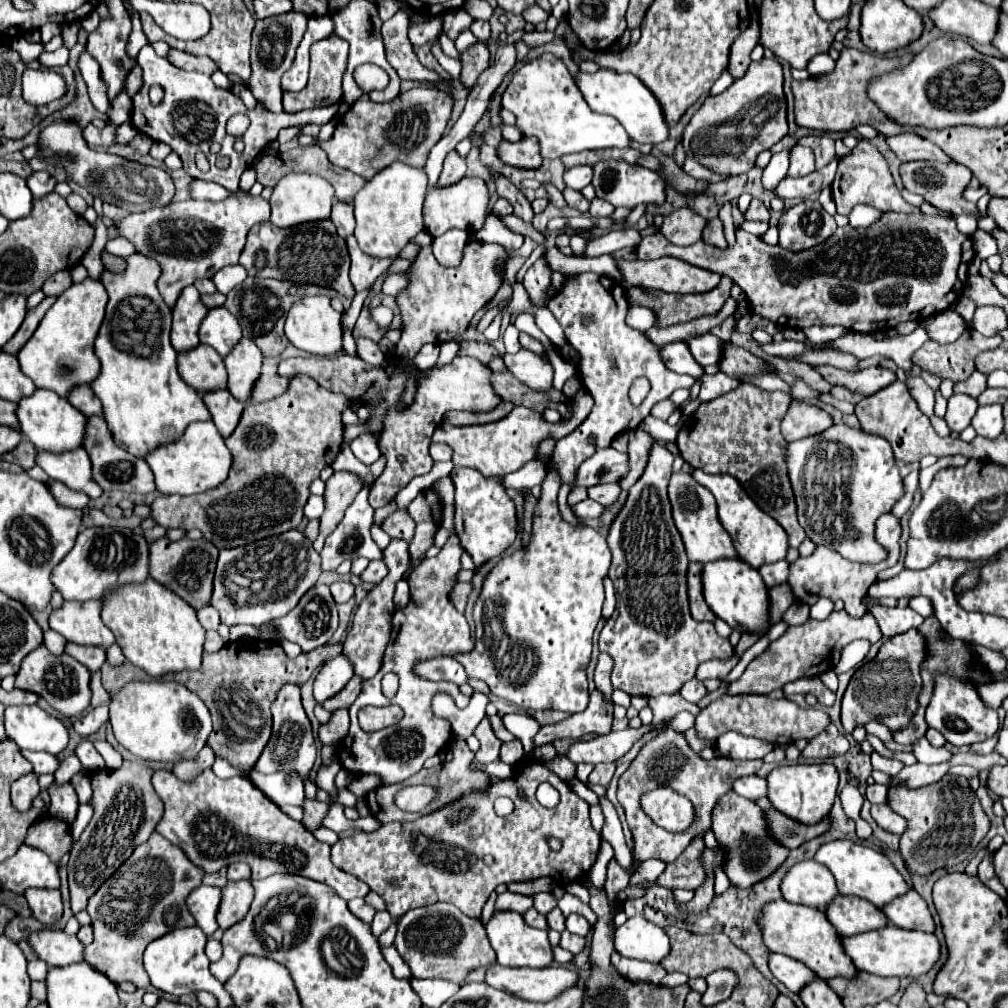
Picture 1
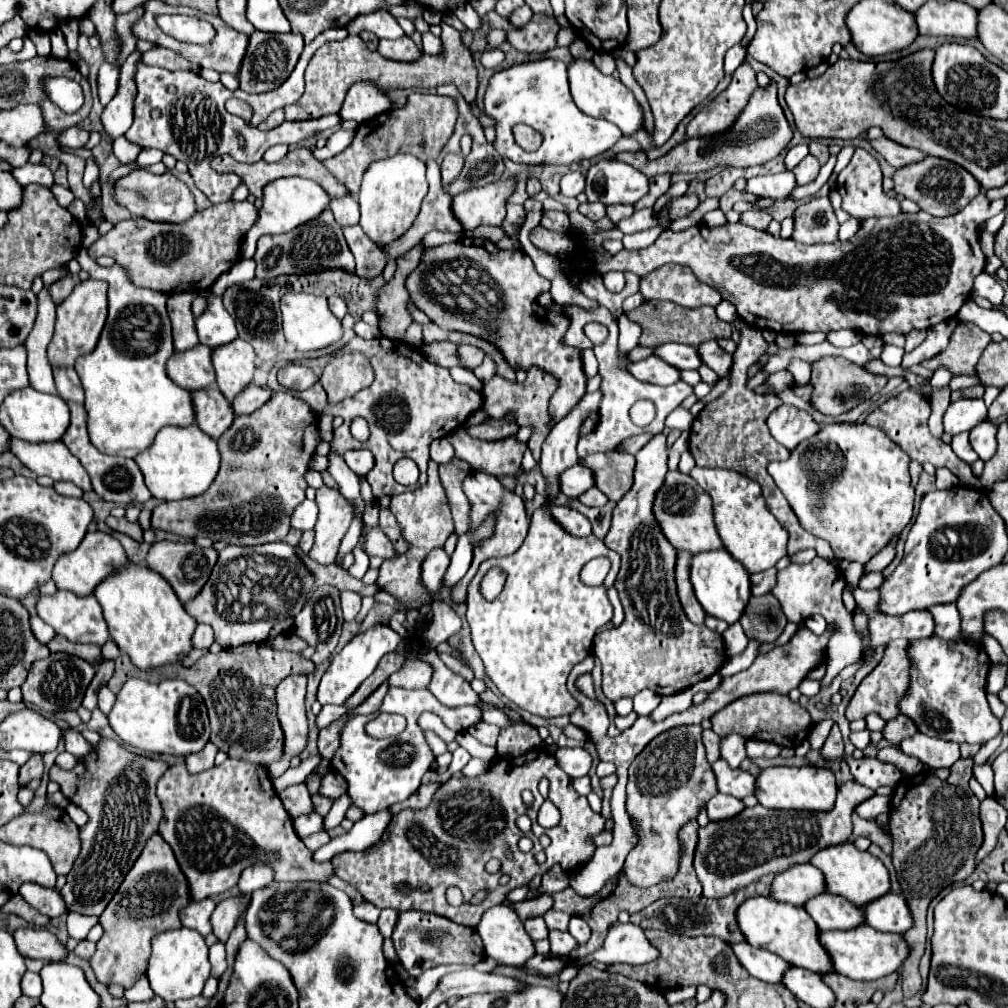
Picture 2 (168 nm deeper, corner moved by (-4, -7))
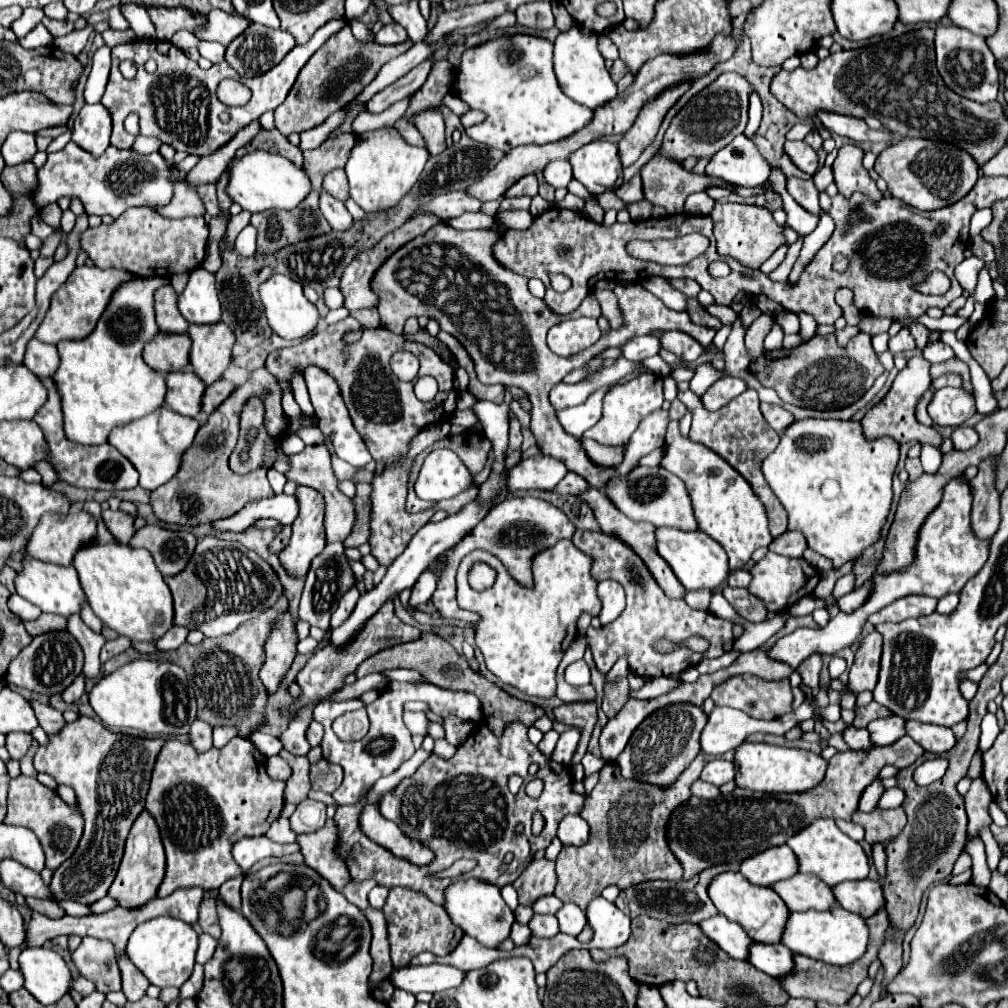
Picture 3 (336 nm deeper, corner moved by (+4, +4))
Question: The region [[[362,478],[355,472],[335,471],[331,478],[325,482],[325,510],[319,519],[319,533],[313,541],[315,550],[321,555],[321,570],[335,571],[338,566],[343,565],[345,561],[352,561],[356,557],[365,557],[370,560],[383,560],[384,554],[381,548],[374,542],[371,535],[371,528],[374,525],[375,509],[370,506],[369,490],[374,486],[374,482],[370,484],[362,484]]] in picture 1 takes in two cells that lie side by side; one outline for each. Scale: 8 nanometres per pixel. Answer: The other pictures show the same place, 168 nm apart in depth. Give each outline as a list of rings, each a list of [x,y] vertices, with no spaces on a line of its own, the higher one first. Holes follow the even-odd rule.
[[[335,471],[325,482],[325,510],[319,519],[319,533],[313,541],[317,552],[322,551],[325,538],[336,529],[344,513],[363,488],[362,478],[355,472]]]
[[[375,481],[363,485],[363,488],[360,489],[352,504],[346,509],[339,525],[325,538],[322,551],[319,552],[319,555],[321,555],[321,570],[335,571],[345,561],[352,561],[356,557],[365,557],[370,560],[383,560],[383,551],[374,542],[371,535],[371,528],[374,525],[375,509],[370,506],[369,490],[374,486],[374,483]]]

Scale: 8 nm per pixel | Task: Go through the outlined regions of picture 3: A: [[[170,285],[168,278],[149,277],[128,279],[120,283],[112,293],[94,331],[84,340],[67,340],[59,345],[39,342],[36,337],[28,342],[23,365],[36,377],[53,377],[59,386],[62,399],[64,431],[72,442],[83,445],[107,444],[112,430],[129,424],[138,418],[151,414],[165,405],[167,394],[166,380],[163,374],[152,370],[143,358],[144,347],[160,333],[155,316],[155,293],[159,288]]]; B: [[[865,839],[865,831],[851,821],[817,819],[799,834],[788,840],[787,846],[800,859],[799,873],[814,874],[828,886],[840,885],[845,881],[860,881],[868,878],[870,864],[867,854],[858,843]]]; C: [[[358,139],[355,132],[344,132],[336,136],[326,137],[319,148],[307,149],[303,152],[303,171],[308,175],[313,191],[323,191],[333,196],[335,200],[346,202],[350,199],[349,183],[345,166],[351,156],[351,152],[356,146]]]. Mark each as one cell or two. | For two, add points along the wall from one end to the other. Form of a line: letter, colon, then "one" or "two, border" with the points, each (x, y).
A: two, border (57, 345), (59, 365), (53, 376)
B: two, border (836, 821), (837, 826), (857, 842)
C: two, border (344, 169), (333, 169), (322, 180), (321, 190)

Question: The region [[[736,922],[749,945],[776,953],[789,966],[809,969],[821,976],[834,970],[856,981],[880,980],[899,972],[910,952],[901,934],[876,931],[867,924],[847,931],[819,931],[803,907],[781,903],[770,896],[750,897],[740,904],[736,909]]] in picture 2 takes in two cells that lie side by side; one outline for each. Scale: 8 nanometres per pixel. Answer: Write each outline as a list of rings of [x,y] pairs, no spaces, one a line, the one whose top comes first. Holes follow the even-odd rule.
[[[770,896],[750,897],[736,909],[736,922],[749,945],[776,953],[789,966],[809,969],[821,976],[833,971],[828,953],[818,941],[818,927],[803,907],[775,901]]]
[[[867,924],[858,925],[855,929],[847,931],[819,931],[818,941],[824,952],[828,953],[834,972],[856,981],[880,980],[890,973],[899,972],[910,952],[901,934],[876,931]]]

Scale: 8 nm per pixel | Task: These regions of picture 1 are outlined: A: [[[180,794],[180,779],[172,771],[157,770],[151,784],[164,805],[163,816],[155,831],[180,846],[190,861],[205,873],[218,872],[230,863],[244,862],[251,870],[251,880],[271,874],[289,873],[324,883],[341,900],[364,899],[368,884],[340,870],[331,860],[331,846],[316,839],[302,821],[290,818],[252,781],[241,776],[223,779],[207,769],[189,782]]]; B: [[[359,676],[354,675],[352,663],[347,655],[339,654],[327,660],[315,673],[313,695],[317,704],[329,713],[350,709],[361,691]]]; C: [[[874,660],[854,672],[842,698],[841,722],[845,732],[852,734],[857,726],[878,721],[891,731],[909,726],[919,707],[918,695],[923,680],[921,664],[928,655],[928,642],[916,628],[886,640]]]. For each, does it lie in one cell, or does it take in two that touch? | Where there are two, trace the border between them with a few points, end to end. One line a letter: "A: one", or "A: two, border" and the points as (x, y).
A: one
B: two, border (354, 676), (342, 689), (328, 697), (322, 704)
C: one

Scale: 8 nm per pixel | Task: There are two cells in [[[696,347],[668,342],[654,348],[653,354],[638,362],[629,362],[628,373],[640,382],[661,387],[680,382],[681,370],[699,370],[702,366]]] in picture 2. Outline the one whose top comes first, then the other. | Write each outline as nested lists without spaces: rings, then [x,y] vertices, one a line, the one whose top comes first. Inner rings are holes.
[[[668,342],[668,344],[658,345],[654,348],[653,355],[662,359],[663,363],[672,365],[679,370],[699,370],[702,366],[696,347],[680,343]]]
[[[653,354],[641,361],[629,362],[627,370],[638,381],[661,387],[674,385],[680,382],[681,377],[681,370],[663,363],[662,359],[658,359]]]

